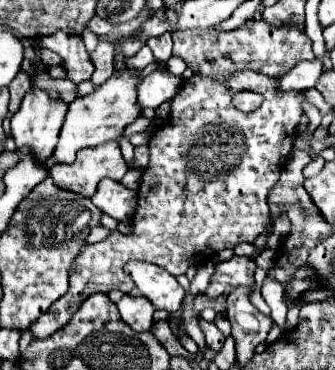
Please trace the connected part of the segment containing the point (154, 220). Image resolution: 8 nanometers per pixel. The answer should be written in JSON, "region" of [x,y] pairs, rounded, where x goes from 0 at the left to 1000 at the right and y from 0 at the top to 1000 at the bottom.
{"region":[[[707,197],[684,219],[690,241],[740,241],[791,259],[785,289],[755,305],[725,305],[690,284],[690,241],[654,230],[648,219],[612,208],[558,214],[528,257],[510,268],[510,322],[451,359],[445,403],[451,430],[439,457],[427,462],[415,500],[409,565],[397,581],[397,630],[367,635],[337,624],[325,646],[278,662],[248,662],[248,684],[236,705],[224,705],[224,727],[212,727],[212,770],[206,786],[152,824],[152,835],[104,868],[87,895],[99,916],[140,916],[176,889],[188,889],[224,835],[301,781],[301,792],[325,792],[355,781],[367,792],[391,792],[397,759],[367,738],[367,716],[391,700],[421,700],[493,722],[510,743],[552,738],[570,716],[594,716],[612,700],[636,695],[648,678],[701,668],[707,657],[755,657],[767,635],[779,635],[803,614],[803,554],[797,527],[815,500],[833,489],[833,462],[863,424],[881,381],[881,343],[893,332],[899,300],[899,257],[887,246],[827,251],[827,219],[803,219],[803,208],[767,197]]]}

